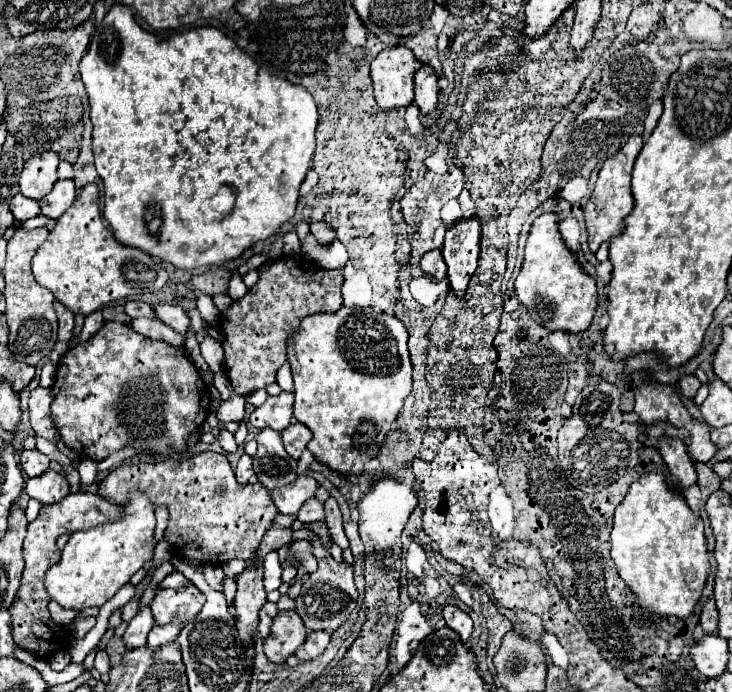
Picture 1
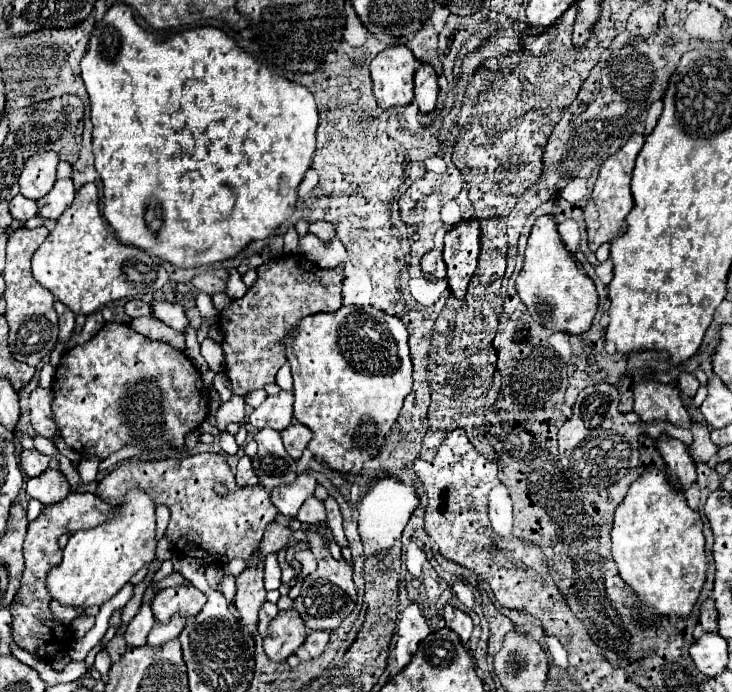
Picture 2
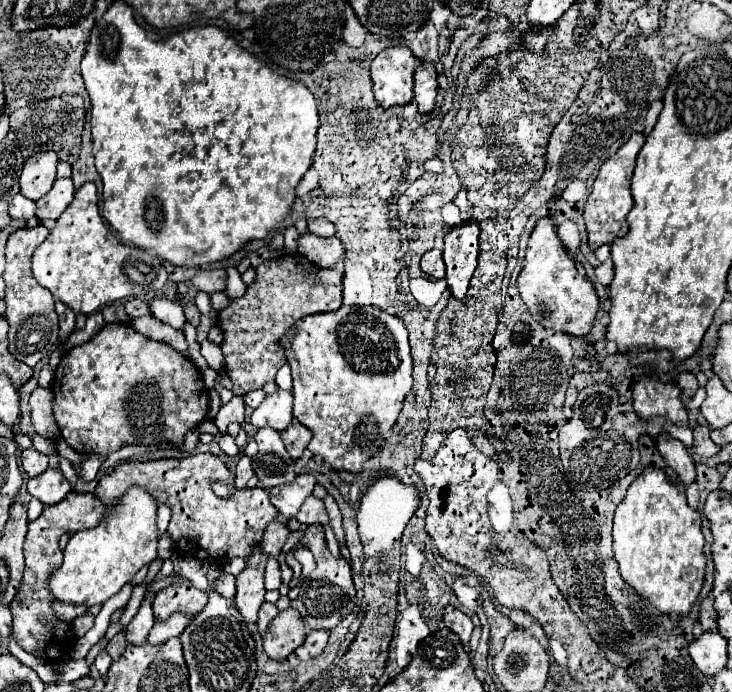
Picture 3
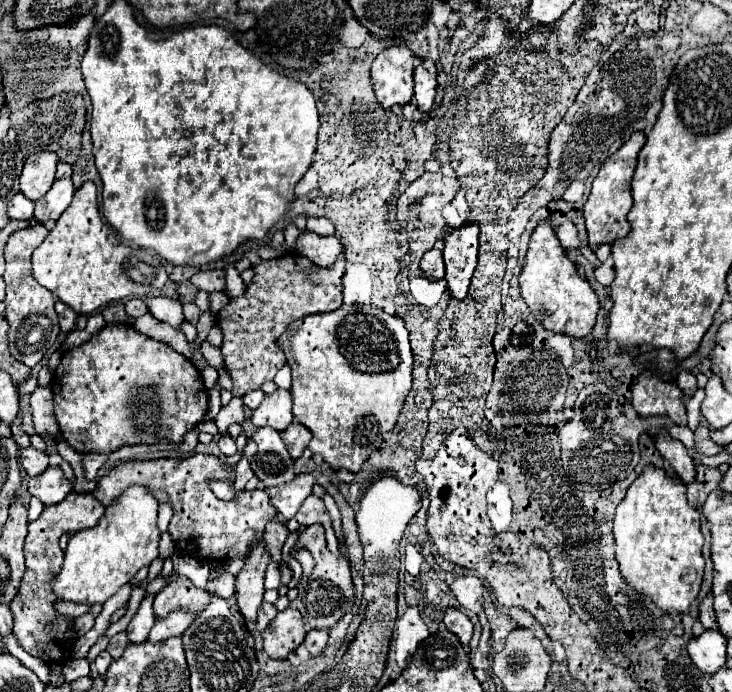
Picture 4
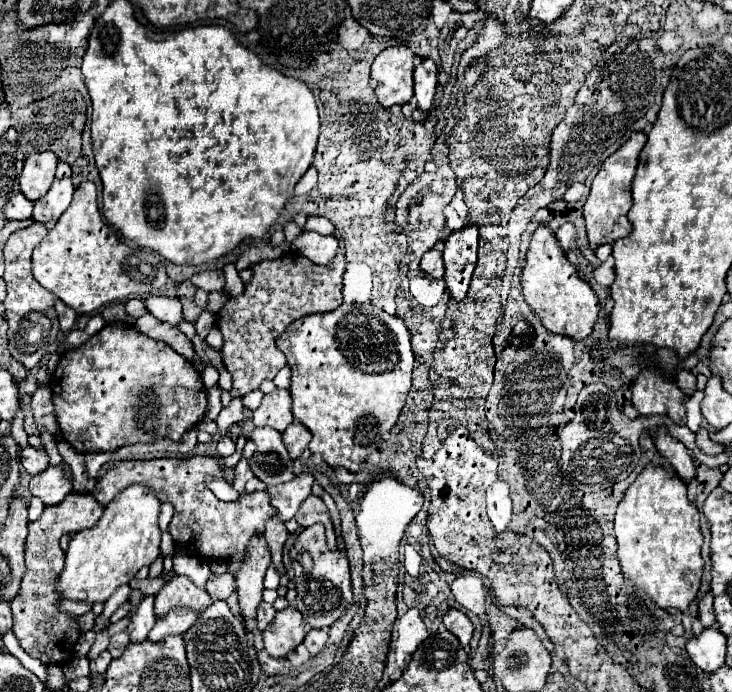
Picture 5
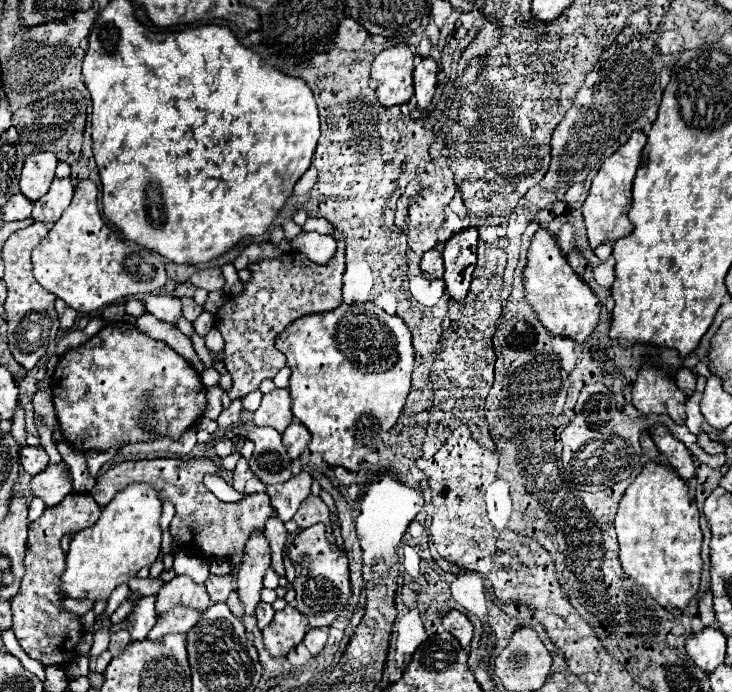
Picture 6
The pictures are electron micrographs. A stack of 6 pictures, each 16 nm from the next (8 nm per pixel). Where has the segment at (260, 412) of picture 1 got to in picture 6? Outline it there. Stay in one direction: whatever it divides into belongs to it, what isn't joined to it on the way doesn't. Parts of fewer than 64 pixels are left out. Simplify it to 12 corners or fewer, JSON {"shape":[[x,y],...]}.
{"shape":[[288,388],[264,394],[256,426],[284,432],[292,422]]}

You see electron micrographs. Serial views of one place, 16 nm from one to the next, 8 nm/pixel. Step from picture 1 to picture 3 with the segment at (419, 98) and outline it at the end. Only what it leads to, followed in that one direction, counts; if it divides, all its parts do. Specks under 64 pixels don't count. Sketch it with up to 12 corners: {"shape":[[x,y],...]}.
{"shape":[[432,62],[414,72],[414,98],[422,114],[434,108],[436,76]]}

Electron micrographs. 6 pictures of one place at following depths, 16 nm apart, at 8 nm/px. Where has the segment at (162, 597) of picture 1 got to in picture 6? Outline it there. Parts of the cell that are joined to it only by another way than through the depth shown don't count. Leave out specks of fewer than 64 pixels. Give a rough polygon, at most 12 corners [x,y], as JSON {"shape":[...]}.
{"shape":[[176,576],[160,588],[156,610],[178,604],[206,610],[212,600],[190,576]]}

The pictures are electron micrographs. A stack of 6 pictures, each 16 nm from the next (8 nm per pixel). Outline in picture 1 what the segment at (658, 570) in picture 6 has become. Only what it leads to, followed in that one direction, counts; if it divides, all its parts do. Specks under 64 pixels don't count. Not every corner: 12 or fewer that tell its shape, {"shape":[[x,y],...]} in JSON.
{"shape":[[662,472],[614,512],[612,560],[644,608],[686,620],[704,524]]}

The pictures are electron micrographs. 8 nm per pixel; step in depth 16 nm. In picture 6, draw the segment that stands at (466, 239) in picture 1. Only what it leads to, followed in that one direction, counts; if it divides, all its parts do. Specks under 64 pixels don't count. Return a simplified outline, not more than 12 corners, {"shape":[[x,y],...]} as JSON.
{"shape":[[476,228],[444,248],[444,282],[464,300],[476,266]]}

